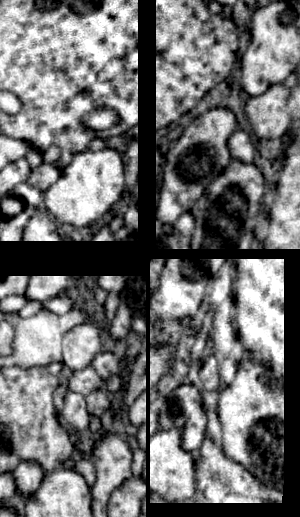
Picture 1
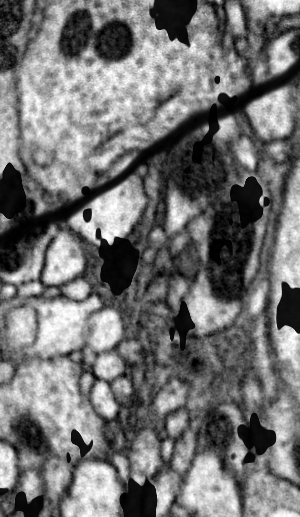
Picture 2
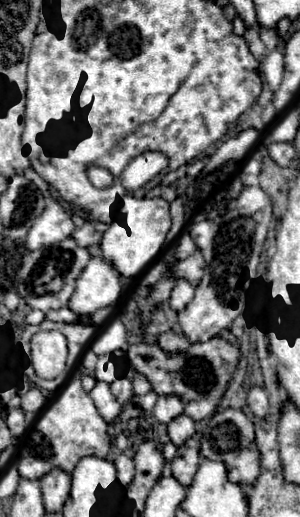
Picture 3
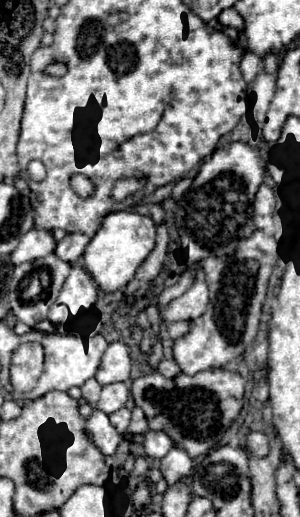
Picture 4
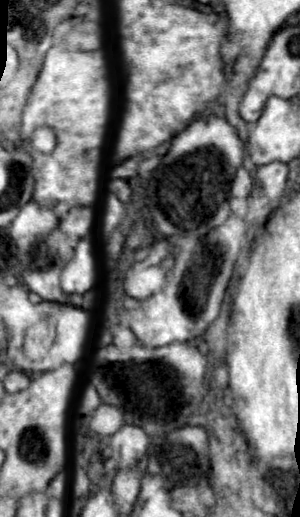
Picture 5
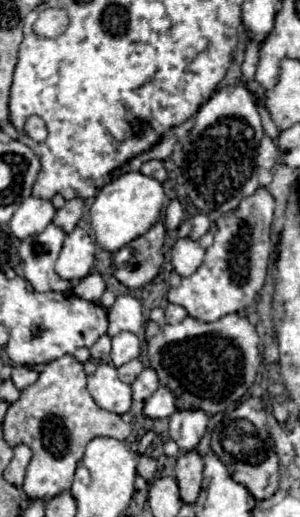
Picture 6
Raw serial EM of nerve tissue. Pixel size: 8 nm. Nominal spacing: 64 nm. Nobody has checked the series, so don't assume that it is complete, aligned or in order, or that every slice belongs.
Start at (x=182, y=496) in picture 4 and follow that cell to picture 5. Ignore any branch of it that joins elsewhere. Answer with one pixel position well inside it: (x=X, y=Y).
(x=127, y=481)

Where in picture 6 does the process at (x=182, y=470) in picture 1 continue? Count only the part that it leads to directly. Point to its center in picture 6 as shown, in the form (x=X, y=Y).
(x=223, y=509)

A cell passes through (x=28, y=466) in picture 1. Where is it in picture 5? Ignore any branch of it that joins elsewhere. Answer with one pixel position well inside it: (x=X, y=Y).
(x=31, y=511)

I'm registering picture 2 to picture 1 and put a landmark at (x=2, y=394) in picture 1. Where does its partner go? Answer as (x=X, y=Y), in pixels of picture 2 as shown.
(x=26, y=383)

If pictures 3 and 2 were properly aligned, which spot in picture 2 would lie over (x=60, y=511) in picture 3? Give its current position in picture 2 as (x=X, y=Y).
(x=57, y=509)

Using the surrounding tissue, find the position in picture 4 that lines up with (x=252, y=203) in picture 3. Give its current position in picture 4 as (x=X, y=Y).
(x=261, y=241)

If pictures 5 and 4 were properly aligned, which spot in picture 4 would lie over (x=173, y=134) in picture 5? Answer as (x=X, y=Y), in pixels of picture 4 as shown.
(x=200, y=157)

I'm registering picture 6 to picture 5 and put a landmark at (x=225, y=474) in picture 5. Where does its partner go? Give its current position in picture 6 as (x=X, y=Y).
(x=281, y=442)

